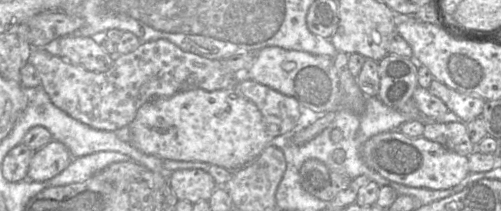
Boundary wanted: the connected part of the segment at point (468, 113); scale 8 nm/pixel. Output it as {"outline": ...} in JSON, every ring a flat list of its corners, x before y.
{"outline":[[433,79,430,92,440,98,464,123,468,123,482,114,485,100,479,96,467,95,455,91,440,81]]}

